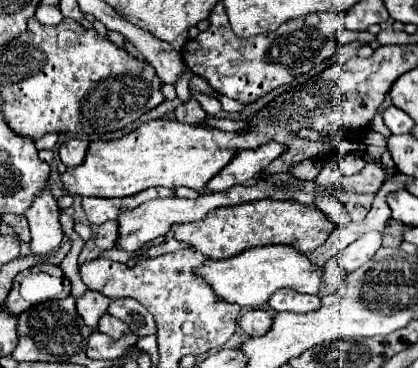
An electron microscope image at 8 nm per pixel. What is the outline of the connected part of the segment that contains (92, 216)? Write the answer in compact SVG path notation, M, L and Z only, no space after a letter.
M152 187L152 189L146 189L138 195L132 195L132 197L124 197L124 199L100 199L100 197L84 197L82 199L82 207L86 211L86 217L90 223L94 225L102 225L106 223L108 219L116 219L122 211L128 211L128 209L134 209L150 199L156 199L156 197L174 197L174 191L172 189L166 189L166 187Z

